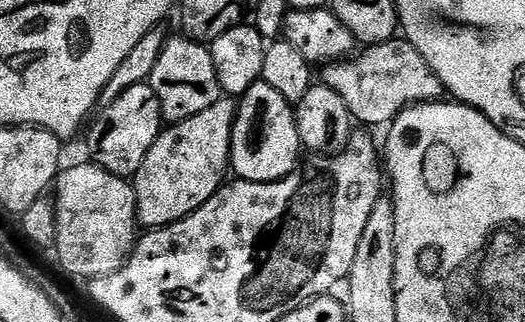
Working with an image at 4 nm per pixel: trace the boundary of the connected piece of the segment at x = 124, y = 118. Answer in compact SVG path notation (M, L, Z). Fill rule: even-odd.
M147 82L133 84L133 88L121 92L113 104L103 106L94 115L90 126L86 131L87 146L95 157L92 158L94 165L108 170L118 178L134 179L141 164L145 164L145 156L149 156L149 148L153 148L157 136L164 129L161 100L157 100L157 92L153 92Z

